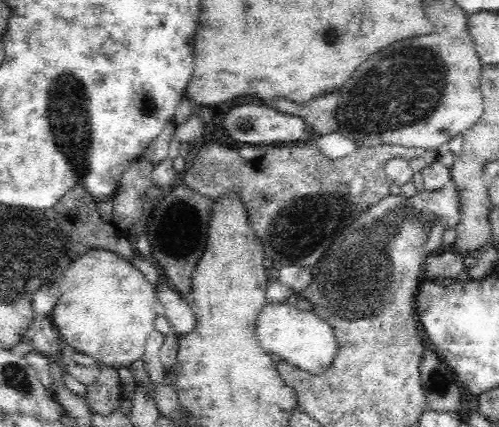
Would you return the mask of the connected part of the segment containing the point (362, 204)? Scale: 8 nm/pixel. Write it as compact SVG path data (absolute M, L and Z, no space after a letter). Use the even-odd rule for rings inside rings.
M305 142L293 143L291 147L279 145L271 147L258 160L246 162L234 149L228 149L211 143L203 145L193 161L193 165L185 171L183 183L189 190L199 193L217 203L219 199L237 195L248 212L250 229L263 246L266 258L279 261L281 265L301 265L306 268L321 259L321 255L329 249L331 241L359 215L364 215L370 207L391 195L391 181L385 174L384 166L389 159L401 157L409 161L418 156L424 156L422 148L407 148L399 145L381 145L378 147L363 148L359 153L347 159L331 161L327 157L308 147Z

